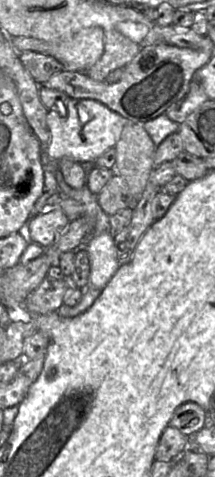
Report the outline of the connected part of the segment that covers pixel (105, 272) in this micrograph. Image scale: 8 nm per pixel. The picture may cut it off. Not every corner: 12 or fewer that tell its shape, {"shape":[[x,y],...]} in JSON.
{"shape":[[111,232],[86,244],[88,287],[103,290],[119,268]]}

